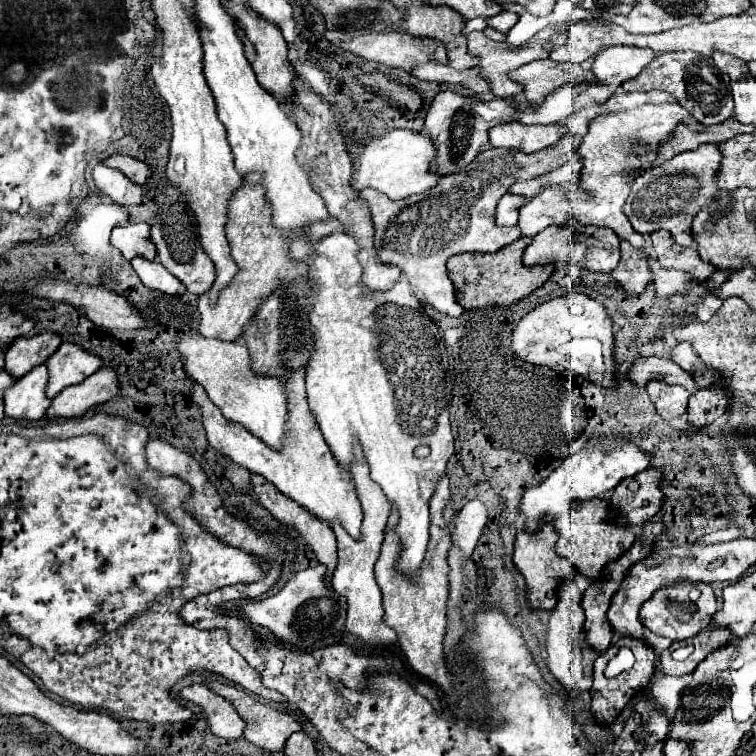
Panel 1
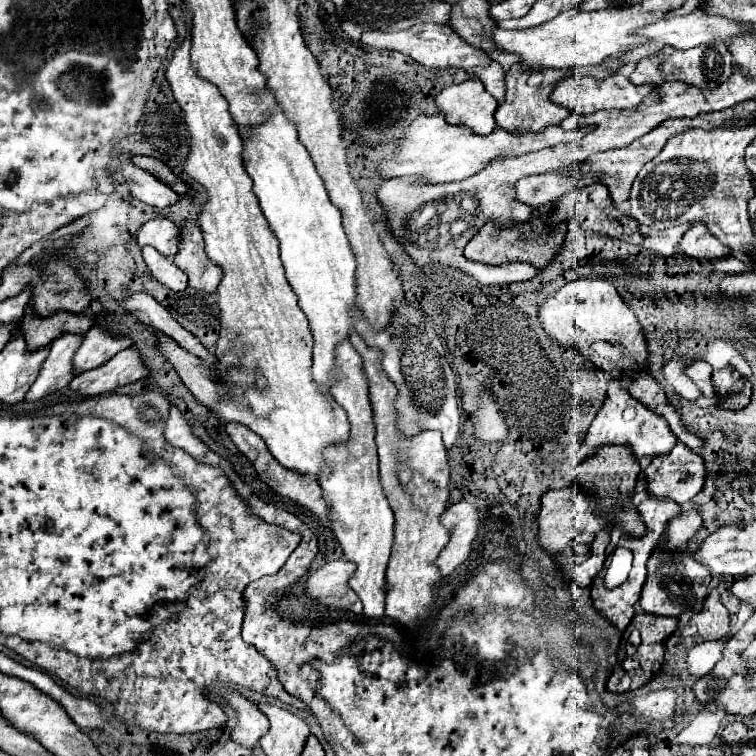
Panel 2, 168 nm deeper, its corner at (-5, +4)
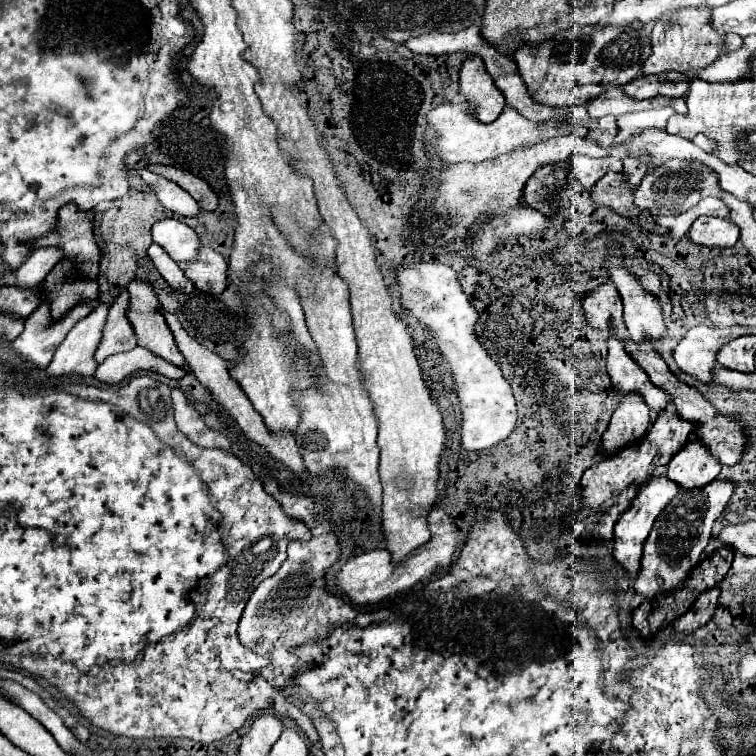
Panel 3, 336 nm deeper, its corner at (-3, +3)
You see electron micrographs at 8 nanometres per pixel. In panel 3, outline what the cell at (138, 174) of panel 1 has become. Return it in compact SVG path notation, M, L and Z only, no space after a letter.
M149 164L147 170L151 170L153 174L159 174L171 182L175 182L177 186L181 186L183 190L187 190L199 204L201 210L215 210L217 208L217 196L213 194L213 190L207 186L207 182L203 182L201 178L179 170L175 166L161 166L161 164Z

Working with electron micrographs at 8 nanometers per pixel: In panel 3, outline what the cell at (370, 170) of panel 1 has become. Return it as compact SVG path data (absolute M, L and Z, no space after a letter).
M455 102L455 104L441 104L433 108L427 114L429 126L435 130L435 142L429 146L429 154L441 162L471 162L471 164L481 164L487 160L495 160L503 154L509 154L517 148L531 146L537 142L545 142L553 136L565 136L565 134L575 134L575 136L587 136L587 128L583 126L567 126L567 122L531 122L523 118L521 114L515 114L515 110L505 108L499 118L491 124L481 124L475 120L471 114L467 114L469 106L467 102Z

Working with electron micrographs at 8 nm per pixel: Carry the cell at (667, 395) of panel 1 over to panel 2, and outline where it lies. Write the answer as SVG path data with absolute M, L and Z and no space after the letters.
M675 355L667 365L665 365L665 377L667 383L683 397L689 401L697 401L701 397L701 389L697 389L697 385L687 377L685 369L689 367L689 361L685 361L683 357Z

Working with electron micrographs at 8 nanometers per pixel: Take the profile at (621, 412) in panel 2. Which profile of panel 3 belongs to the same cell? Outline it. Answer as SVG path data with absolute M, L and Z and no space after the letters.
M609 338L609 354L607 354L607 374L611 378L611 388L615 394L641 394L643 402L651 410L667 408L667 394L657 390L657 386L647 380L647 374L639 368L639 364L623 350L623 344L615 338Z

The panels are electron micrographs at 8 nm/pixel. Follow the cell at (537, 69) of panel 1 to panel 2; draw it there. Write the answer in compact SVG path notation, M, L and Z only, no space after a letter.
M621 73L611 75L607 79L595 79L595 77L565 77L563 81L557 83L557 87L551 93L551 101L557 105L567 107L571 113L581 113L589 115L599 109L635 109L637 105L643 103L651 91L657 91L655 85L633 85L627 77Z

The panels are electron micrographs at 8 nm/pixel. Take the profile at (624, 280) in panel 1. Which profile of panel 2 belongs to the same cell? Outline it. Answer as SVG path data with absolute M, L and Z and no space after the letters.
M643 227L643 233L651 233L648 237L644 237L643 247L651 247L655 253L659 255L673 255L677 253L677 243L681 241L685 227L671 227L671 229L651 229L651 227Z

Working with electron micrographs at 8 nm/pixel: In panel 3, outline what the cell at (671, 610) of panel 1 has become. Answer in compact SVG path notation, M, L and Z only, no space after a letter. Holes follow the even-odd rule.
M715 480L699 490L681 490L667 508L657 516L651 534L645 540L641 570L633 582L635 592L643 594L647 600L653 600L657 594L667 594L677 590L689 578L689 572L697 562L701 562L701 550L707 546L707 534L711 534L711 526L717 516L727 506L733 484L729 480ZM695 554L695 562L689 556Z

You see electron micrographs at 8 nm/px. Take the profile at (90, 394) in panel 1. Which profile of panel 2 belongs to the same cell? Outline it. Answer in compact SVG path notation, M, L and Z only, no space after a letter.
M129 347L125 351L119 351L115 357L111 357L105 365L79 373L69 387L85 397L93 397L115 391L117 387L139 381L147 375L149 375L149 367L143 363L141 353Z

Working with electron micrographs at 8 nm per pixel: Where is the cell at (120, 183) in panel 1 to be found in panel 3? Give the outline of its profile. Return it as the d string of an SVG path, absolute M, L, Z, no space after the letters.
M145 168L137 170L137 174L155 192L157 200L167 210L171 210L171 212L175 212L179 216L195 216L195 214L199 214L197 202L183 188L179 188L175 182L171 182L171 180L163 178L163 176L155 176L153 172L149 172Z

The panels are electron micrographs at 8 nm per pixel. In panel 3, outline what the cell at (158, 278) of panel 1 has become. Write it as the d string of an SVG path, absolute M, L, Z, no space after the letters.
M151 244L149 250L147 250L151 262L155 264L155 268L159 270L159 274L167 280L167 284L173 288L173 290L179 290L179 292L185 292L189 294L195 286L185 278L183 270L179 268L179 264L175 264L169 254L159 246L159 244Z

